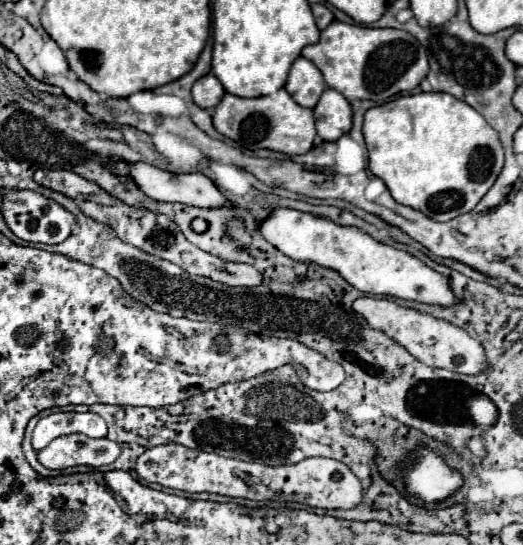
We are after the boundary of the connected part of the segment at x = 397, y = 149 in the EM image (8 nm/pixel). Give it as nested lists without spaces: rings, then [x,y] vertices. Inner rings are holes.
[[[448,93],[400,95],[380,107],[368,109],[364,115],[364,139],[370,153],[370,171],[386,183],[392,197],[434,221],[450,221],[472,211],[504,167],[504,149],[498,133],[476,109]]]

